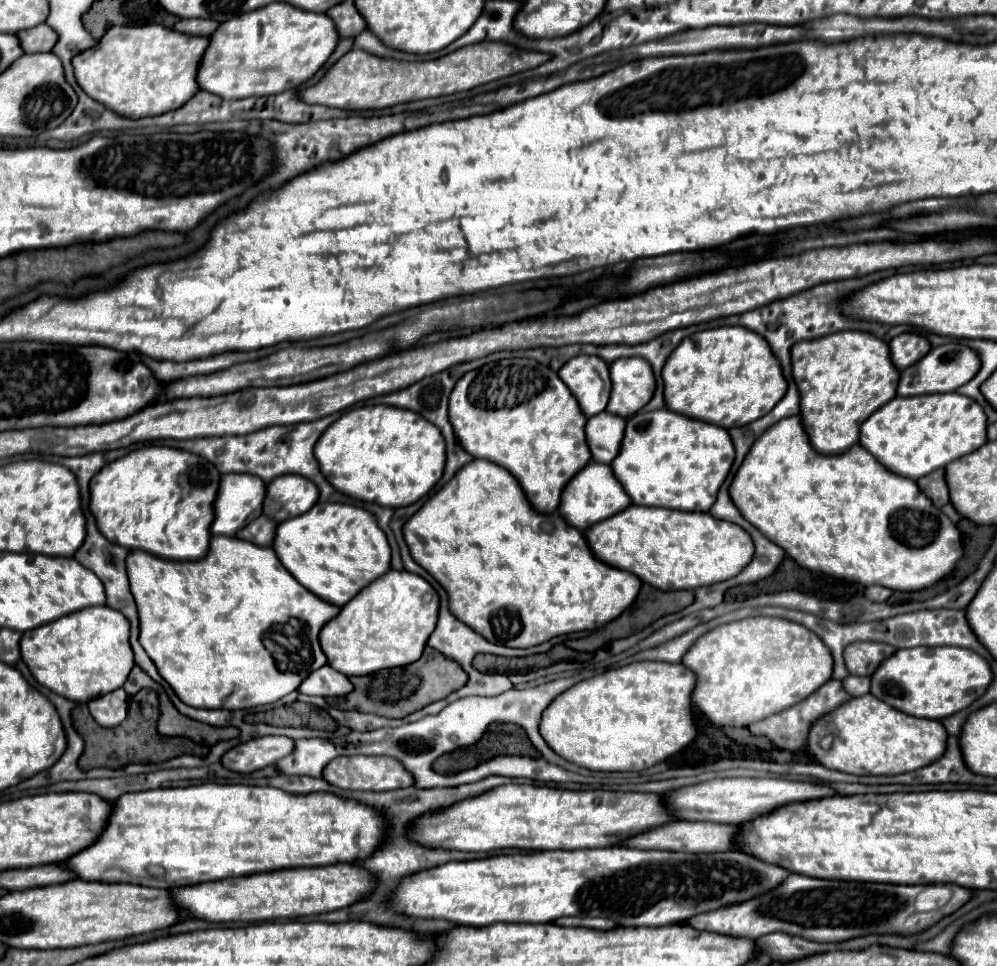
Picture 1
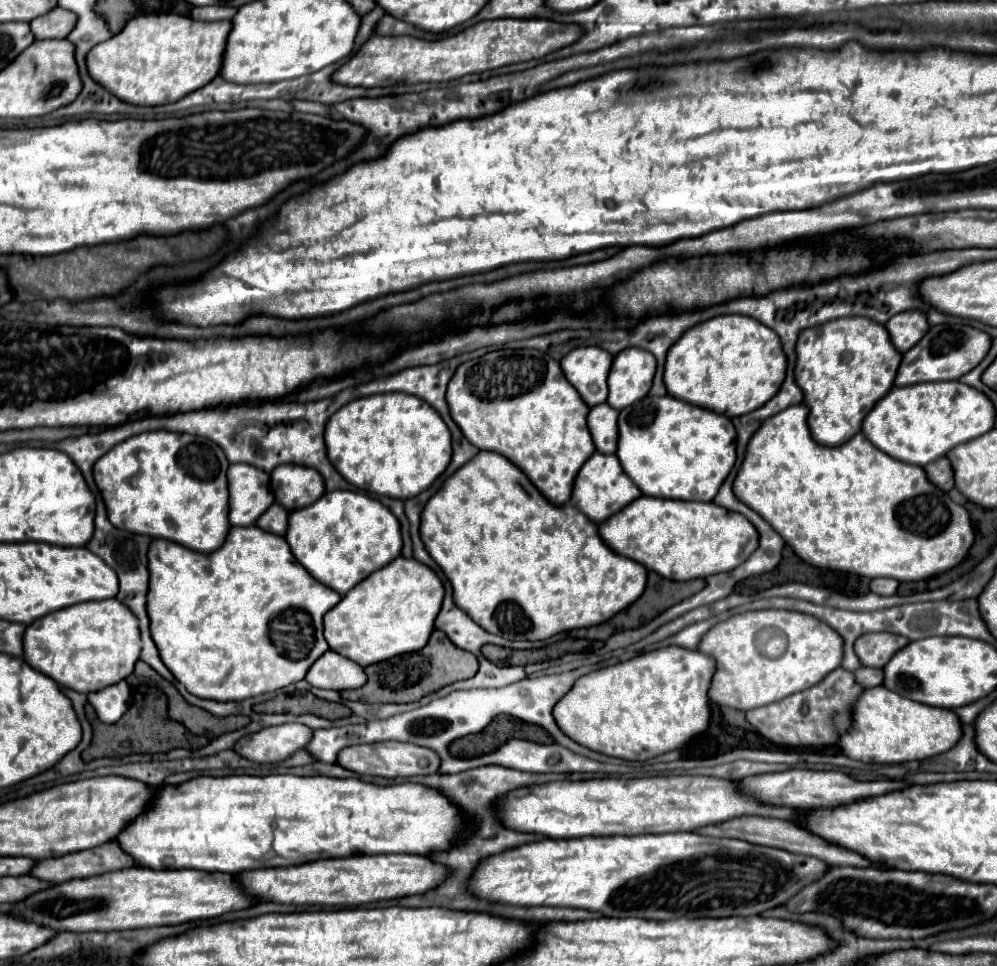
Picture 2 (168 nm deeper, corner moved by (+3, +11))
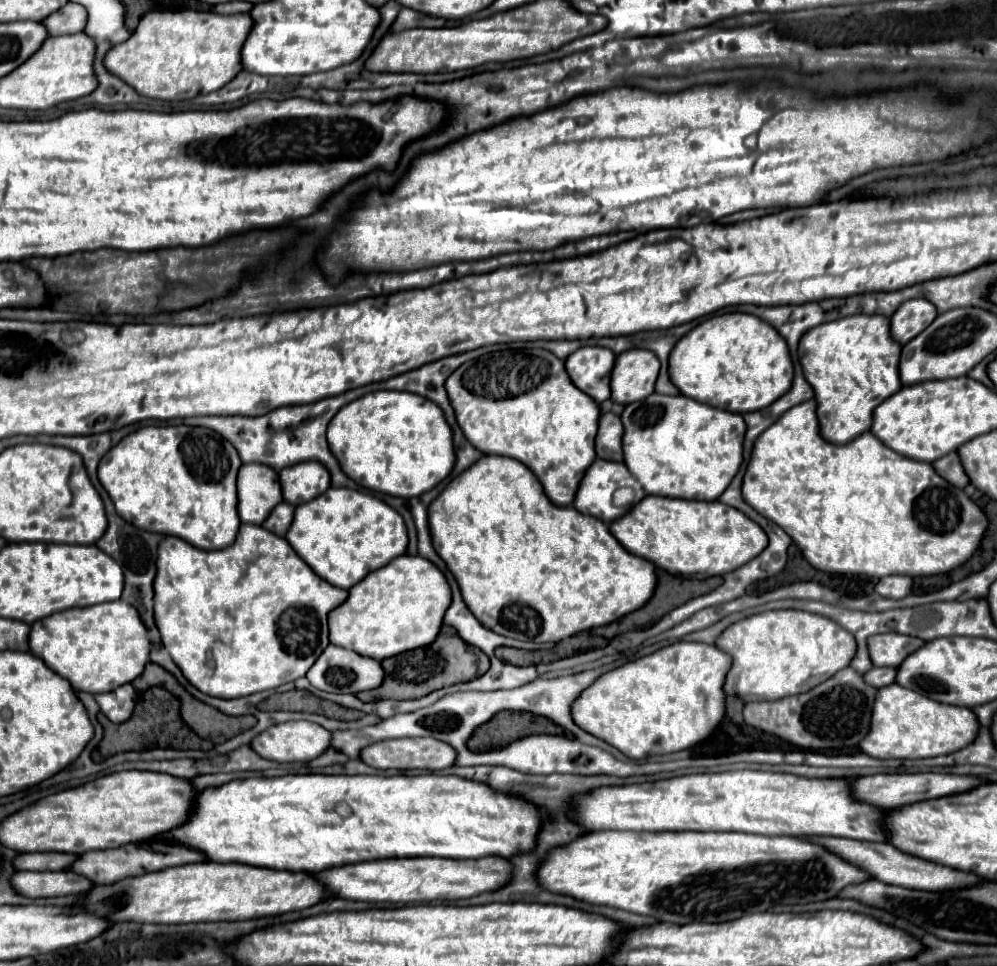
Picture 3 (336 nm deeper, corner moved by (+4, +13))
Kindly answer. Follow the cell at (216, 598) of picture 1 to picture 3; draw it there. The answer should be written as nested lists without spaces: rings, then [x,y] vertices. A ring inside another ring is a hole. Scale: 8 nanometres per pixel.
[[[244,523],[240,527],[238,539],[234,541],[234,545],[220,549],[220,551],[202,551],[196,549],[194,545],[186,543],[184,539],[178,537],[164,537],[160,547],[158,547],[158,561],[156,561],[158,573],[154,579],[154,619],[158,625],[158,631],[162,635],[162,645],[166,647],[166,651],[172,655],[174,663],[182,669],[184,677],[202,693],[212,695],[212,697],[220,697],[220,699],[236,699],[236,697],[246,697],[258,691],[266,691],[266,689],[276,689],[284,683],[296,681],[300,677],[304,677],[308,673],[308,669],[314,665],[314,661],[322,655],[322,651],[330,645],[328,641],[328,613],[332,609],[336,609],[338,605],[342,605],[348,597],[346,589],[334,587],[330,583],[326,583],[322,577],[318,577],[308,563],[304,563],[296,551],[290,547],[290,543],[284,537],[278,537],[258,525],[248,525]]]

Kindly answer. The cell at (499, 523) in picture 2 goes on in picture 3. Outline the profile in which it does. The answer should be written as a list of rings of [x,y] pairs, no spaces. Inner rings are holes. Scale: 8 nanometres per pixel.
[[[484,455],[480,461],[476,461],[468,471],[464,471],[460,477],[456,477],[448,489],[432,503],[430,509],[430,531],[432,531],[432,541],[434,541],[434,549],[438,551],[438,555],[446,561],[448,569],[454,573],[462,597],[466,601],[466,605],[470,607],[470,611],[476,615],[476,619],[496,631],[498,635],[506,635],[512,639],[520,639],[520,641],[534,641],[534,643],[546,643],[546,641],[562,641],[566,637],[572,637],[580,631],[588,631],[592,627],[600,627],[600,625],[608,625],[612,621],[618,621],[620,617],[640,609],[654,593],[656,587],[656,567],[636,555],[630,555],[620,543],[618,539],[614,539],[614,535],[610,533],[608,525],[602,523],[600,519],[594,519],[590,515],[582,515],[576,513],[574,507],[556,507],[544,493],[542,485],[538,483],[536,475],[524,465],[518,463],[516,459],[510,457],[498,457],[498,455]]]

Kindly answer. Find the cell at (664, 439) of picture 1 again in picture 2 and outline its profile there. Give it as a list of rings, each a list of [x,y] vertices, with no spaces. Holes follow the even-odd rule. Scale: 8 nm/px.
[[[671,395],[645,397],[619,413],[617,457],[643,495],[713,501],[735,465],[735,427],[729,417],[695,407]]]

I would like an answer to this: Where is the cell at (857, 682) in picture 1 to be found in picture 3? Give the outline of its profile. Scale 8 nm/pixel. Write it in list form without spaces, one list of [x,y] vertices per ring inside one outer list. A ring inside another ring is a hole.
[[[872,667],[866,675],[864,681],[870,683],[872,687],[886,687],[896,681],[896,669],[894,667]]]

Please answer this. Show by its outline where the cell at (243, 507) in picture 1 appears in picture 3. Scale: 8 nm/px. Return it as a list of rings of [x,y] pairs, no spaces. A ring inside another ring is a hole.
[[[260,463],[242,465],[238,473],[238,515],[242,523],[262,525],[278,503],[282,503],[278,473]]]

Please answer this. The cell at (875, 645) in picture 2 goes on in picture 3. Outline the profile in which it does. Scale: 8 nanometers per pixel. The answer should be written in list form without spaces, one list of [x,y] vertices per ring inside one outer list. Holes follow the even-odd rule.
[[[884,633],[874,635],[868,641],[870,659],[876,667],[900,667],[900,663],[924,645],[922,639],[900,635],[900,633]]]

